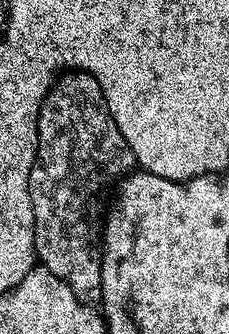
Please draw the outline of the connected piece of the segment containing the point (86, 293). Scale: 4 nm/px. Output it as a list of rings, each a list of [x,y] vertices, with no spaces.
[[[73,65],[71,69],[63,69],[59,76],[50,78],[50,87],[54,91],[74,90],[67,95],[62,109],[41,114],[40,124],[36,129],[36,156],[30,172],[30,198],[34,212],[34,252],[41,268],[52,271],[52,275],[64,279],[64,283],[72,287],[77,300],[98,303],[102,300],[104,210],[115,186],[123,177],[135,172],[136,162],[132,155],[132,147],[128,147],[124,135],[116,127],[114,116],[106,110],[105,99],[100,95],[85,97],[78,90],[97,90],[97,78],[91,69],[86,70],[79,65]]]

